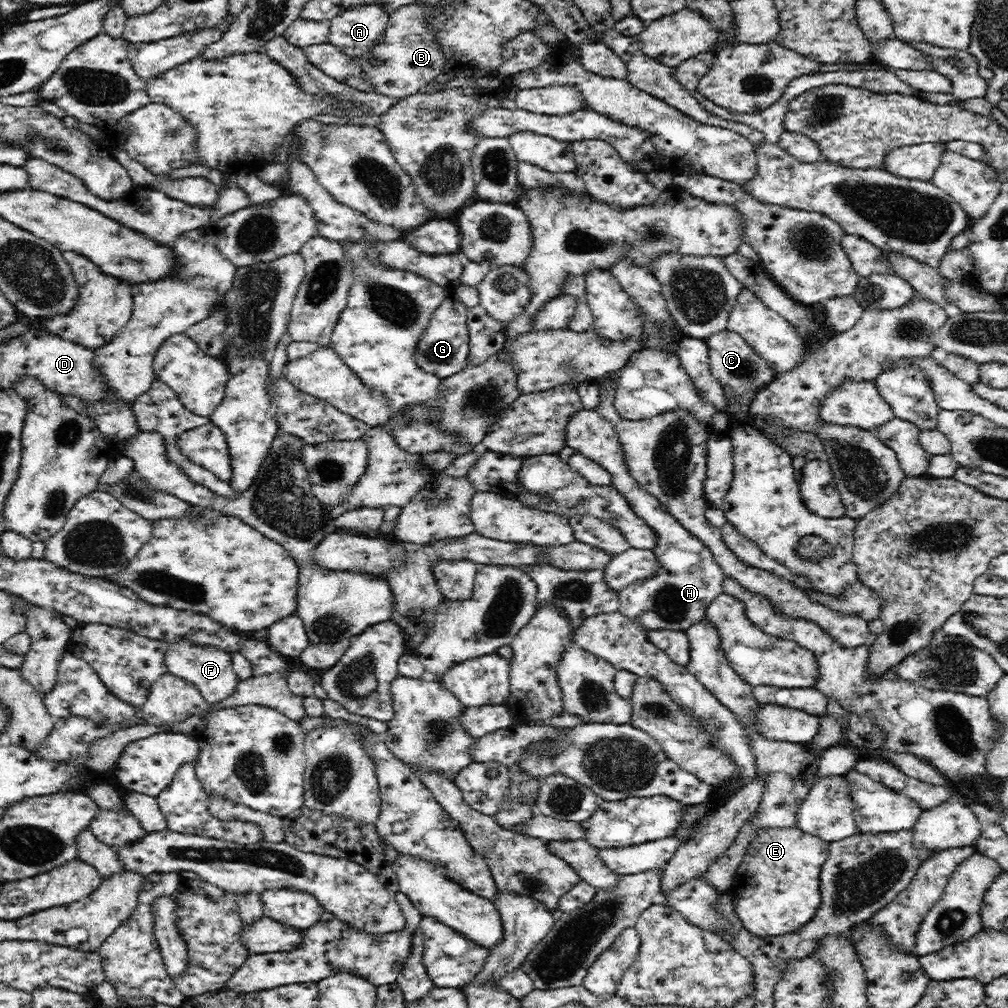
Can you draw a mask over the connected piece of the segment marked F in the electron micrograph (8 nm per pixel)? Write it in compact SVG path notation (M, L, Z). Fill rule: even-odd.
M174 636L174 640L166 641L164 664L166 670L174 676L192 683L201 695L211 704L220 703L233 693L238 684L231 665L231 654L214 645L200 644L189 637Z

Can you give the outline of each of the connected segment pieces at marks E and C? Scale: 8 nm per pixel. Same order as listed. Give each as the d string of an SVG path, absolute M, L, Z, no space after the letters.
M796 824L755 830L742 862L735 869L732 886L727 890L743 925L758 936L778 936L798 932L812 923L822 907L820 874L828 858L829 844L818 836L803 832Z
M727 328L718 332L717 335L710 336L706 341L709 347L712 375L718 380L729 402L749 405L756 399L758 392L761 392L778 376L773 366L761 354L755 352L745 338L735 332L730 332Z

